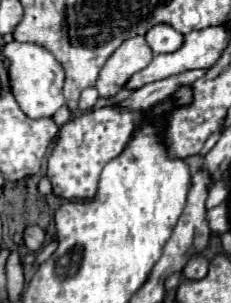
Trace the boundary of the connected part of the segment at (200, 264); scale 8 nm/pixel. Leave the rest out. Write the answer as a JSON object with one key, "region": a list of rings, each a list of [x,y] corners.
{"region":[[[196,255],[196,259],[192,259],[192,263],[188,263],[182,273],[186,279],[204,279],[208,273],[208,261],[204,259],[204,255]]]}

